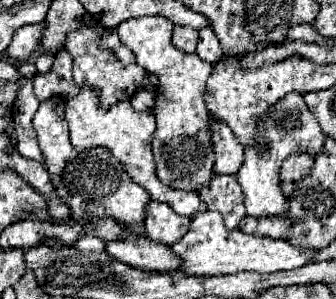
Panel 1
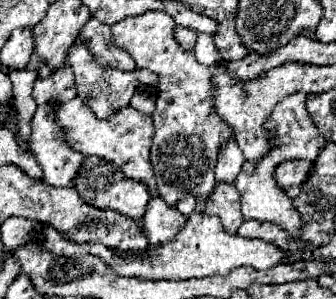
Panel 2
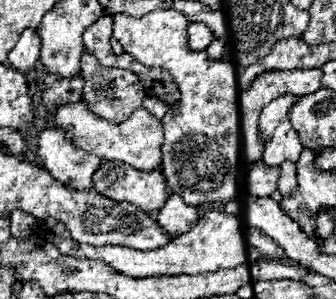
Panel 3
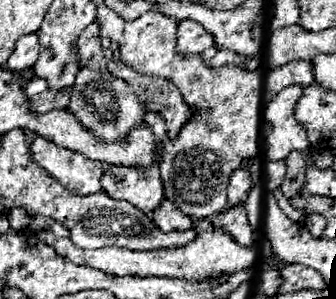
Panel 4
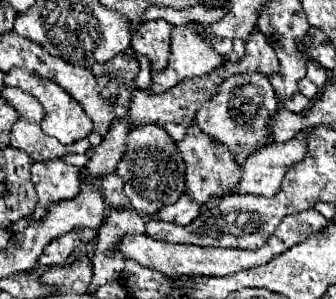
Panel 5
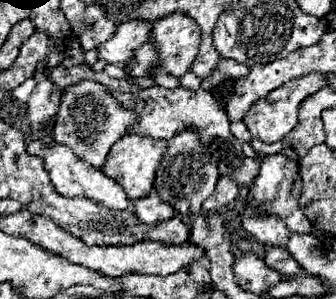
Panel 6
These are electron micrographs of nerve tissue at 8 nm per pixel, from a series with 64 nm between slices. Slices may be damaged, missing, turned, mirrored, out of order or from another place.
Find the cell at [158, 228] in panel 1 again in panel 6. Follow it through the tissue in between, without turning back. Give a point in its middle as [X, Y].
[150, 210]

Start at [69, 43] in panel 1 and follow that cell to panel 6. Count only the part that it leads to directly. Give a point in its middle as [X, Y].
[90, 121]

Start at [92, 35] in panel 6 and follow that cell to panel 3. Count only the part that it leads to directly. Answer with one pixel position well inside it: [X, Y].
[201, 135]

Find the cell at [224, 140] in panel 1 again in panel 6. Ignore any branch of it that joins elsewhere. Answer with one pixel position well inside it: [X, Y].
[226, 191]

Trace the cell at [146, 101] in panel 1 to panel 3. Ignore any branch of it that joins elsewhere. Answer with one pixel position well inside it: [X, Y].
[159, 109]

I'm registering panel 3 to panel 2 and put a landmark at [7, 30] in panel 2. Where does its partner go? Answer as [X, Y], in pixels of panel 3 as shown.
[17, 28]

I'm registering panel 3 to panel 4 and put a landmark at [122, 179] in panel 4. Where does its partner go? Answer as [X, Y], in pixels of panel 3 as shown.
[121, 174]

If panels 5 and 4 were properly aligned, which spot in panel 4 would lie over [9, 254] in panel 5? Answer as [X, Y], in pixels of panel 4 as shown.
[304, 246]

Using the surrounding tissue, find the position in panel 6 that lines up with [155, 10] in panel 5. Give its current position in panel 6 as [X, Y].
[180, 9]

